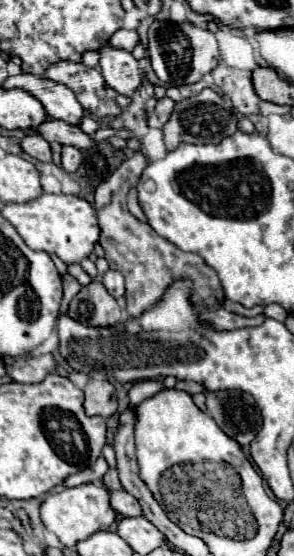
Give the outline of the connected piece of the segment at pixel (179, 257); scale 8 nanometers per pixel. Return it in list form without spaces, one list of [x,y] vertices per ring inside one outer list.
[[[137,150],[131,158],[125,158],[121,166],[115,168],[115,172],[95,190],[95,210],[101,228],[101,246],[105,250],[105,260],[109,262],[111,270],[119,270],[125,276],[127,312],[131,316],[143,314],[163,296],[165,288],[177,278],[191,278],[195,282],[195,304],[215,308],[225,300],[217,272],[207,266],[199,254],[179,250],[175,244],[159,236],[149,224],[139,222],[127,208],[127,194],[131,188],[137,188],[139,176],[147,168],[147,164],[149,160],[145,158],[145,154]]]

